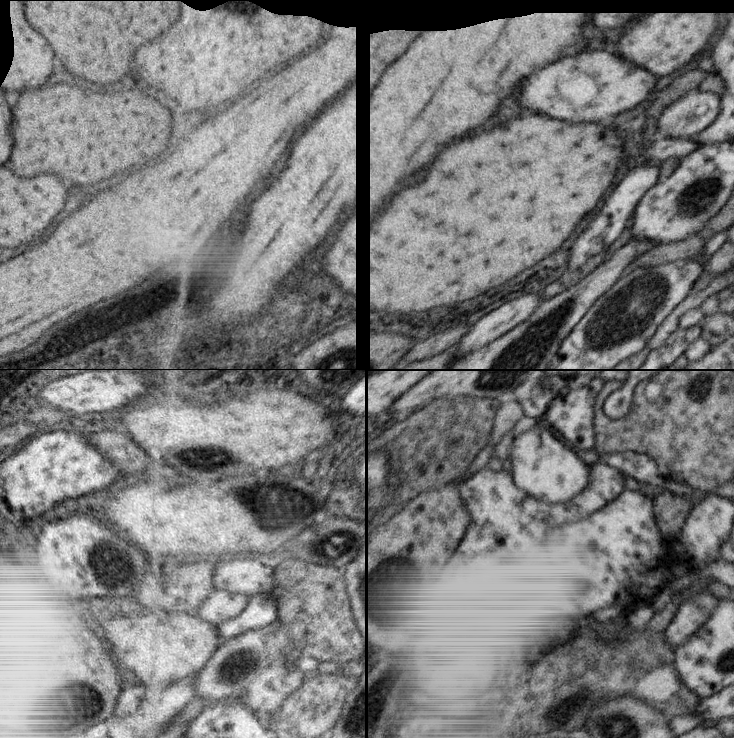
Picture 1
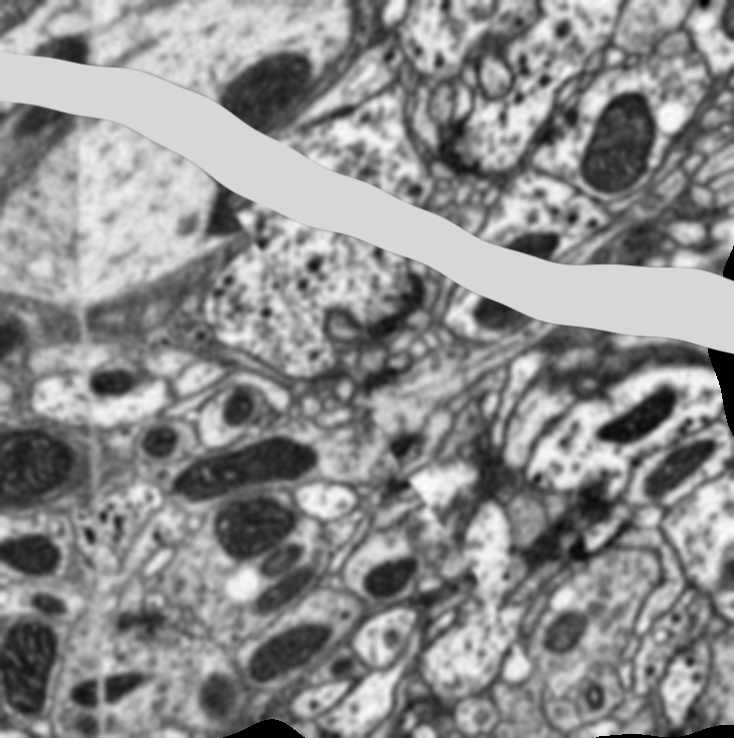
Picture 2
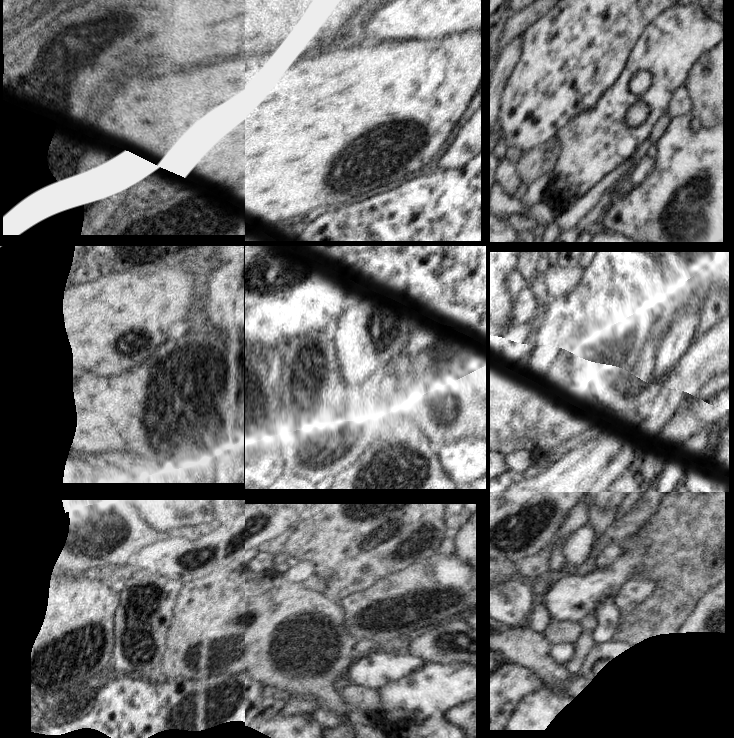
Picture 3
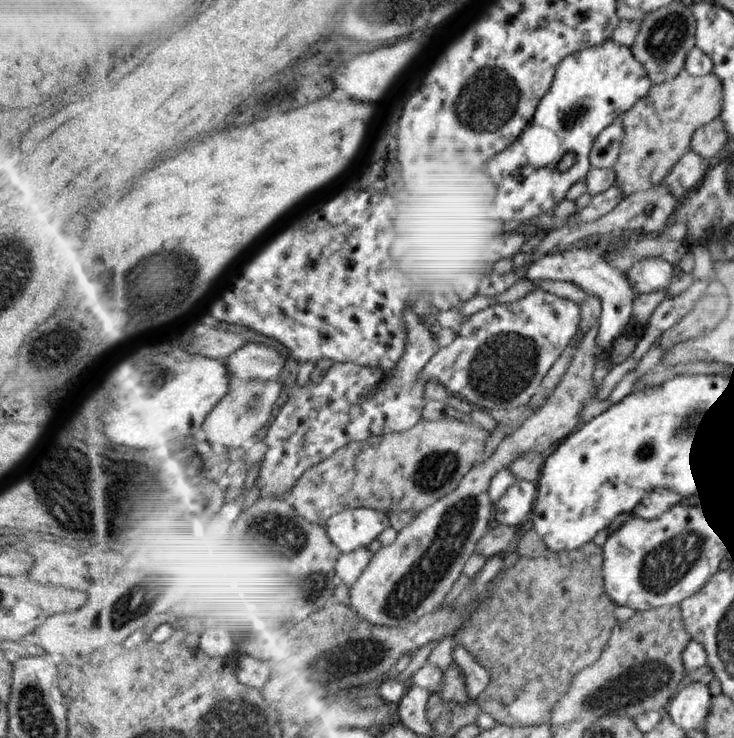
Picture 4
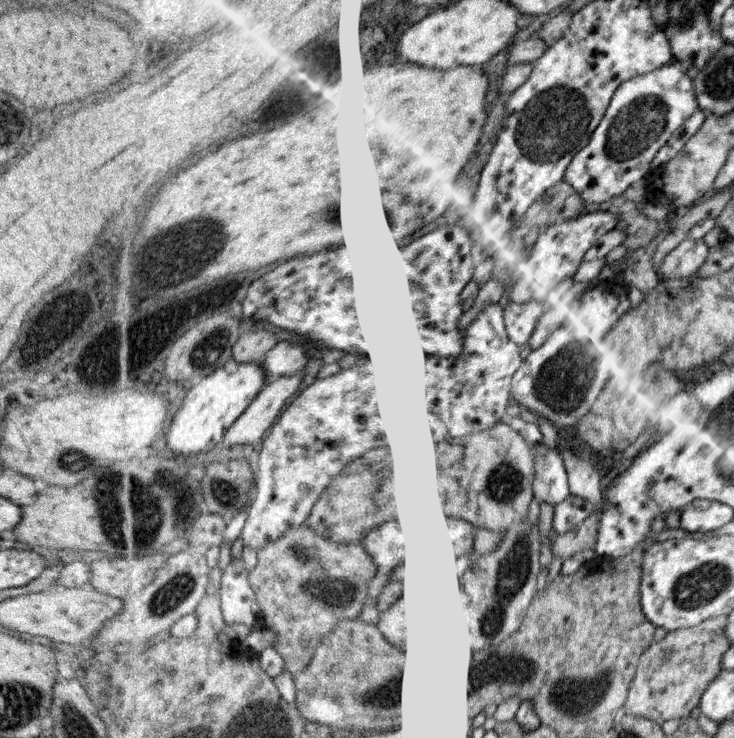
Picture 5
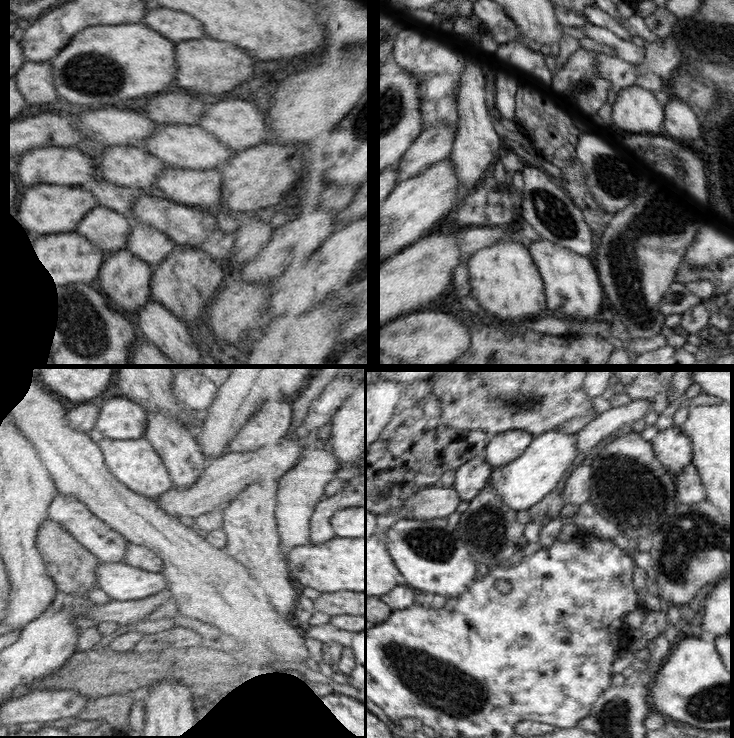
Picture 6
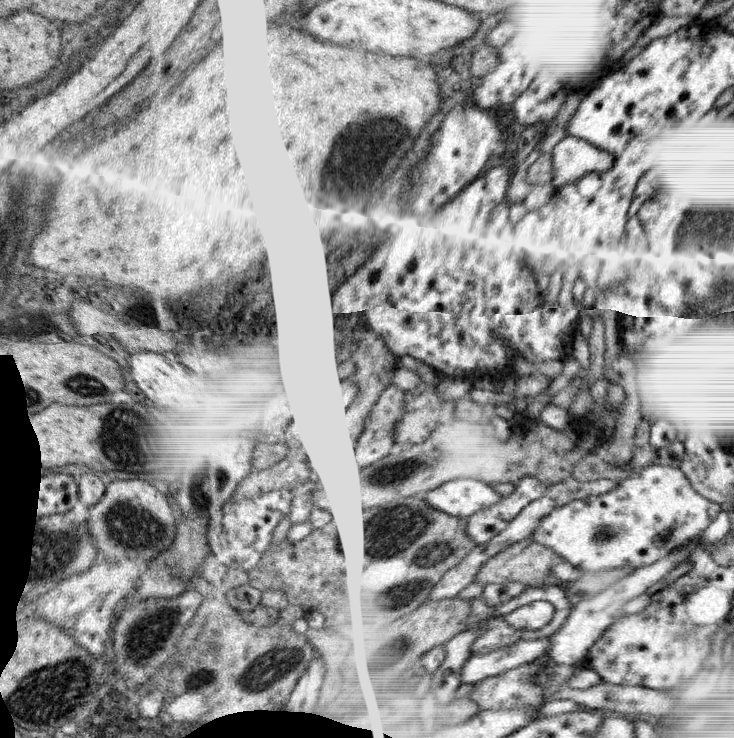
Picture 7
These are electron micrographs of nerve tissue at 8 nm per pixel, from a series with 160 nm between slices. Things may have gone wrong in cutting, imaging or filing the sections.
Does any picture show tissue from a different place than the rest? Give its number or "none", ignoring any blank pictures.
6

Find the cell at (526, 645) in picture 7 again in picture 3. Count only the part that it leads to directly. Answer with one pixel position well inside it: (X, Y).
(380, 669)

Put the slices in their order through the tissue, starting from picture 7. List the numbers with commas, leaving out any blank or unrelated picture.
7, 2, 3, 4, 5, 1

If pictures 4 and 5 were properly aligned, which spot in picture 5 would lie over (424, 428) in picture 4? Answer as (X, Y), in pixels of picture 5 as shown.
(496, 435)

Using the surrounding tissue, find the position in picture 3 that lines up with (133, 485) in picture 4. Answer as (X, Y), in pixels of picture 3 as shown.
(262, 411)

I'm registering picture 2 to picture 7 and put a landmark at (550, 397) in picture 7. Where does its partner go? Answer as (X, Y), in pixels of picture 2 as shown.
(378, 365)

